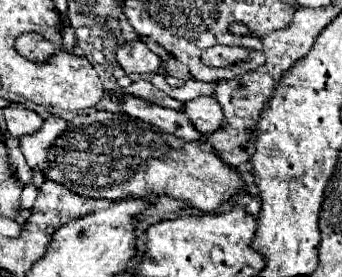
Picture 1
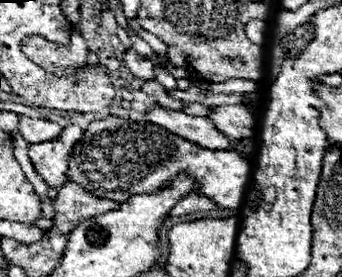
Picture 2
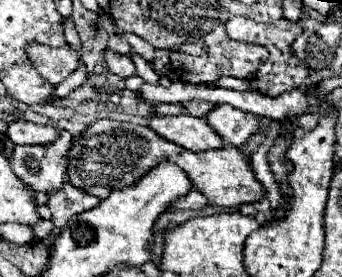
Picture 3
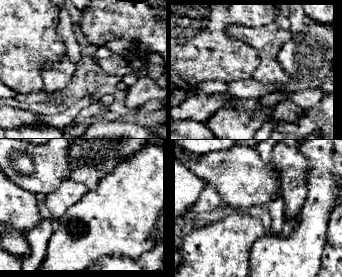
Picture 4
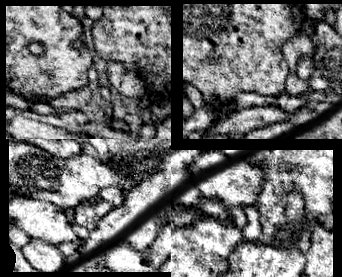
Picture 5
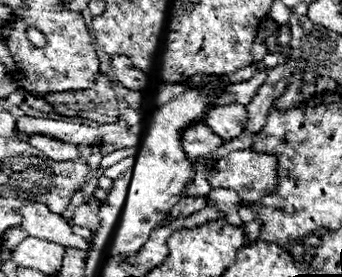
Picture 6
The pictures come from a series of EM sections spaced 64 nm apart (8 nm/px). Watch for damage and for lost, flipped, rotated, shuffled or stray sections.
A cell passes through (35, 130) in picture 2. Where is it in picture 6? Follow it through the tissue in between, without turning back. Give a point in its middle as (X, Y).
(55, 150)

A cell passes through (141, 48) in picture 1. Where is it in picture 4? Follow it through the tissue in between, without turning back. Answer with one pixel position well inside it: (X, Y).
(112, 64)

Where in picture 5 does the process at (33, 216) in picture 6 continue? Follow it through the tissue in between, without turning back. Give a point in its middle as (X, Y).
(43, 221)

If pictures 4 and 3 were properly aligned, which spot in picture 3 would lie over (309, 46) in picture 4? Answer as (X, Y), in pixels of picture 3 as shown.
(317, 42)

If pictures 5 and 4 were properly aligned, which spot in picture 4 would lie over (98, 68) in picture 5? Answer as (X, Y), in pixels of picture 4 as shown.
(82, 54)

